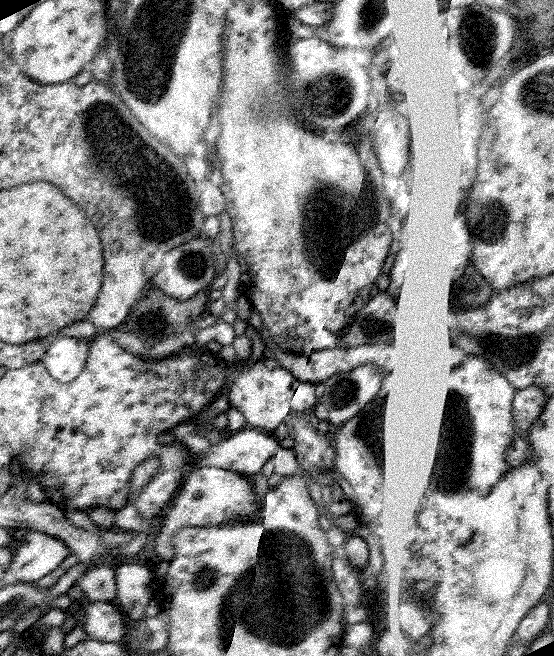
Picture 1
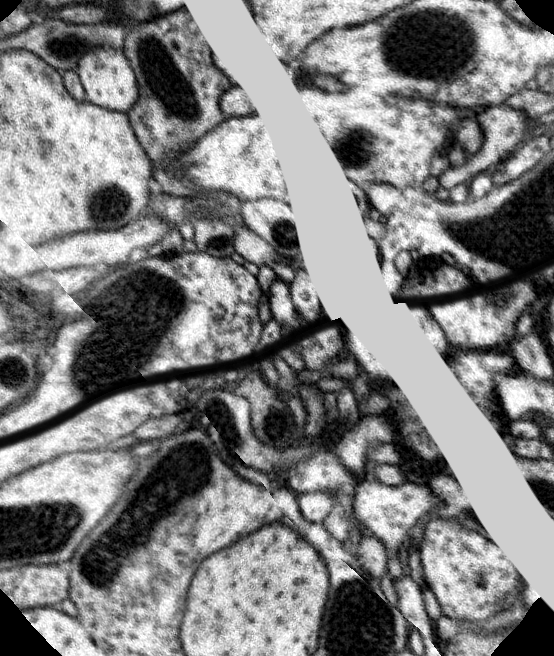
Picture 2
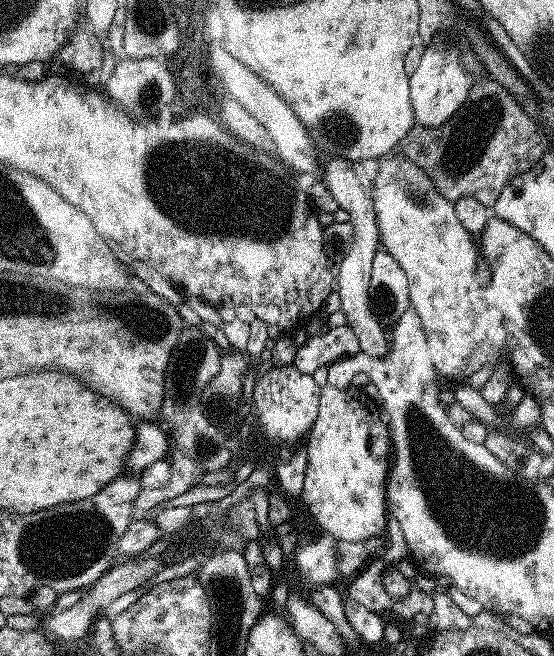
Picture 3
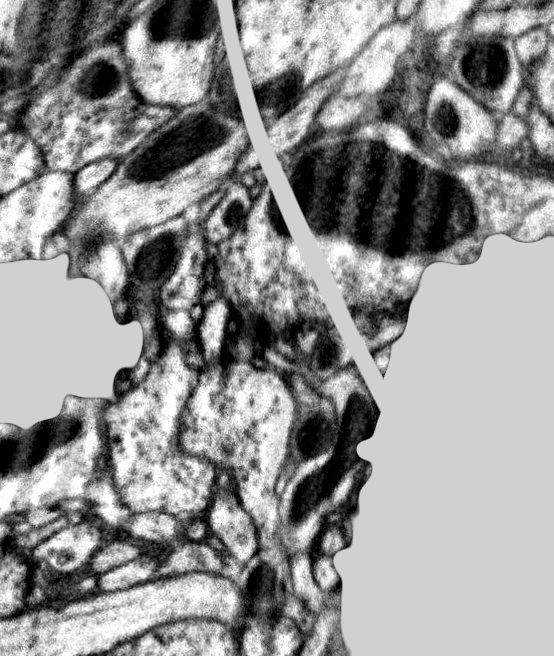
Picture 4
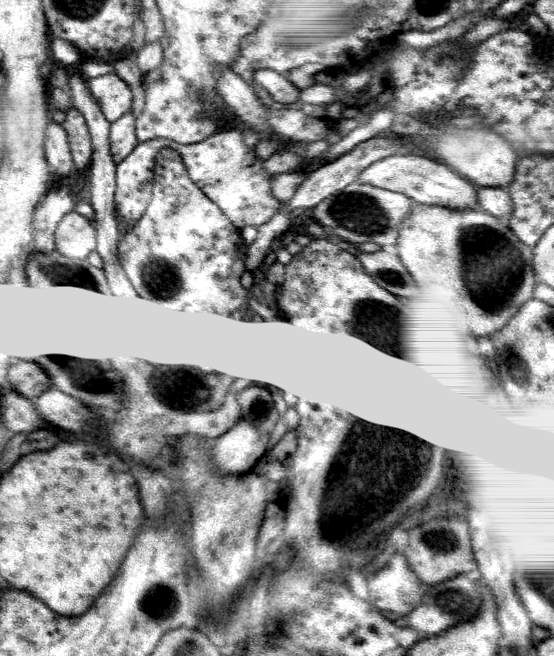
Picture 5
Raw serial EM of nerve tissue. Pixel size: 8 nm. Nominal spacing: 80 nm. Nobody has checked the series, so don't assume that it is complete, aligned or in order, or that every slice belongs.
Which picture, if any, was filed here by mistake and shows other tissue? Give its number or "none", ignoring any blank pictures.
none

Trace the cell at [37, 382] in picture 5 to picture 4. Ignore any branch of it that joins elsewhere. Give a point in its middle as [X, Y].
[326, 571]

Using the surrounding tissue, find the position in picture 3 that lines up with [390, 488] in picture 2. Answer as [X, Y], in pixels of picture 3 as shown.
[211, 528]

